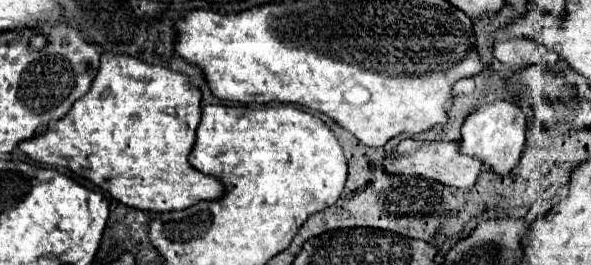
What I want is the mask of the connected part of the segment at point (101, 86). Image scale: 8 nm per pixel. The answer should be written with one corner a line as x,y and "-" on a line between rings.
102,54
100,70
88,94
74,102
62,120
52,122
48,132
20,142
20,150
40,164
72,170
126,206
140,208
150,214
184,210
196,204
196,200
218,200
224,194
224,186
218,178
198,172
188,162
200,116
200,90
190,88
184,74
162,66
148,66
136,58

